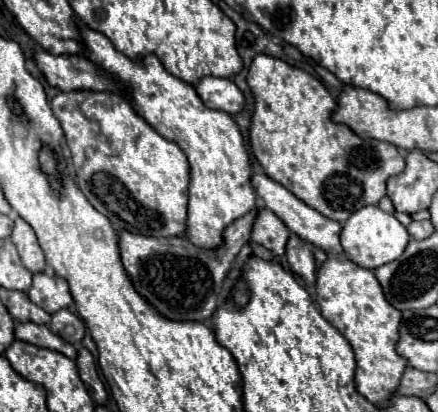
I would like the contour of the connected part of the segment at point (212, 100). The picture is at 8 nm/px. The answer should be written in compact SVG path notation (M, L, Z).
M204 77L196 87L196 93L206 107L226 111L236 117L244 109L244 93L230 81L220 77Z

